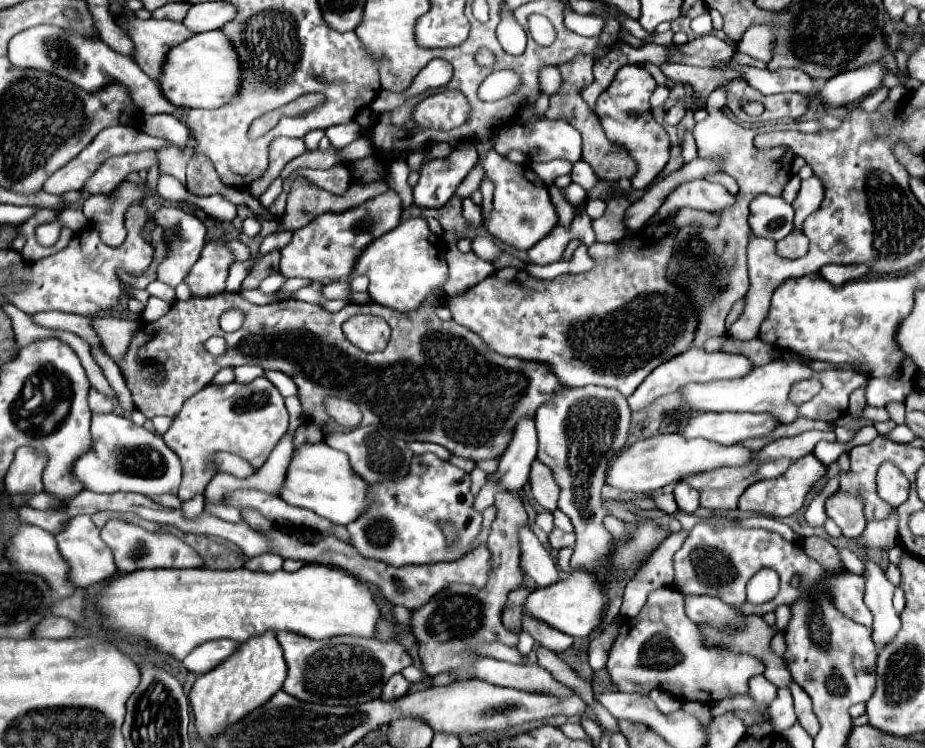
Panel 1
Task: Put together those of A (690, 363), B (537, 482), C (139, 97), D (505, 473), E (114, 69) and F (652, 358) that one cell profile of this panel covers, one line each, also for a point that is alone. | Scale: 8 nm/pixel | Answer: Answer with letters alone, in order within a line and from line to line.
A
B
C E
D
F

